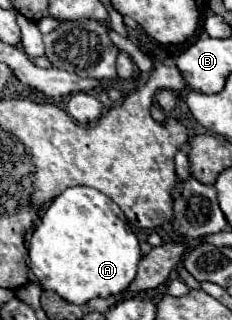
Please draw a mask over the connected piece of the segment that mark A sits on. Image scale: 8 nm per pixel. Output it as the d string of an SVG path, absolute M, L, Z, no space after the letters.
M73 186L59 194L47 208L29 242L29 258L31 272L35 274L43 290L53 290L71 304L85 304L93 298L107 298L111 294L123 292L137 274L141 252L139 240L133 234L125 214L111 198L89 186Z

